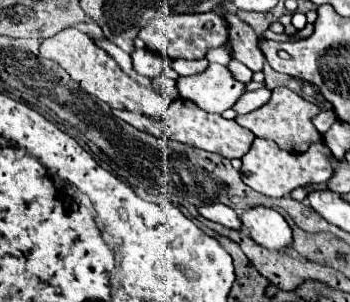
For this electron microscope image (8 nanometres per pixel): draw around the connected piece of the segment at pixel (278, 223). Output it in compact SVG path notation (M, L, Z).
M254 205L240 213L240 221L242 229L246 229L248 235L266 249L278 251L290 247L292 243L292 229L276 209Z

